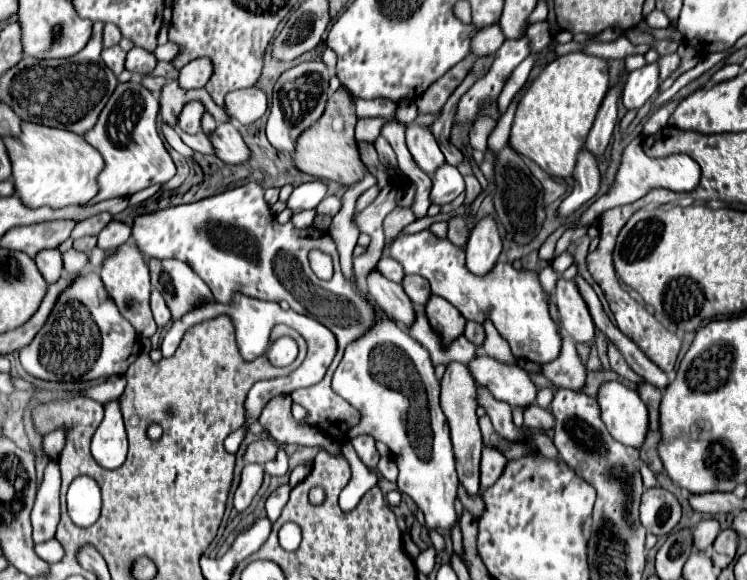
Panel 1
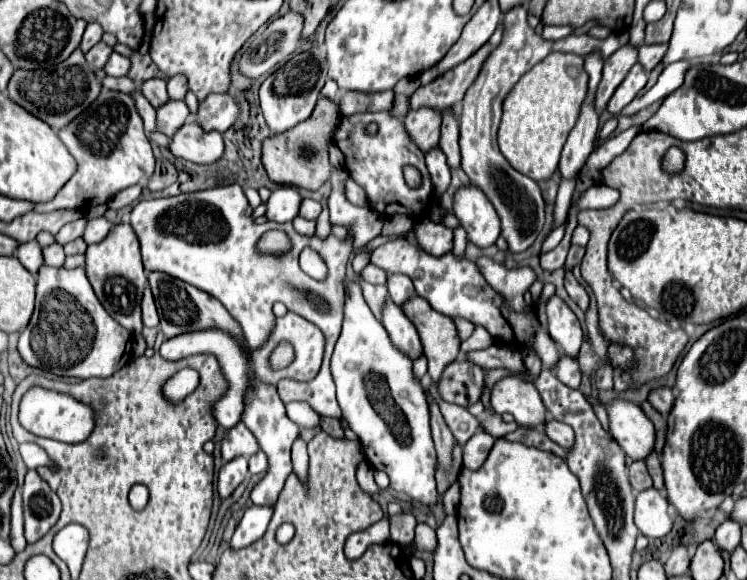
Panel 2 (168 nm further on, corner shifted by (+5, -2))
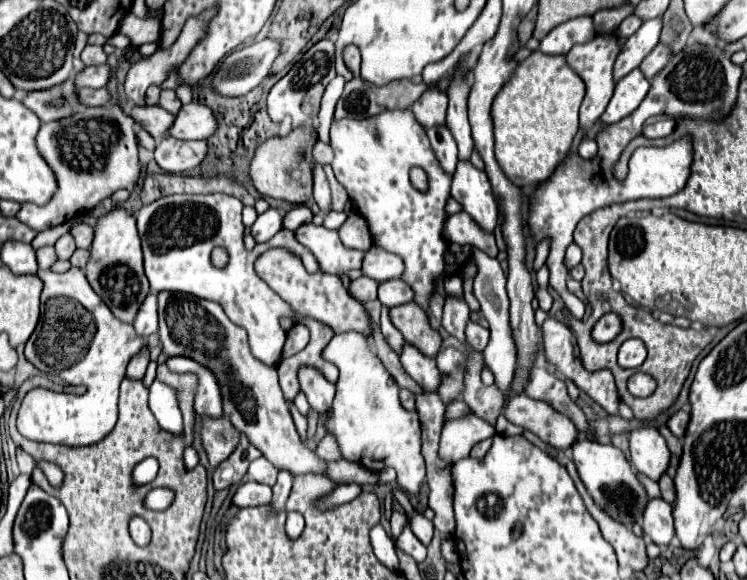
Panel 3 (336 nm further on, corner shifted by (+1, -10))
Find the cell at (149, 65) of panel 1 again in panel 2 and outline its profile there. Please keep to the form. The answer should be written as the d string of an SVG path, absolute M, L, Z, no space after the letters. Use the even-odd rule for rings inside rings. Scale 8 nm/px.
M113 52L107 60L107 64L103 66L103 70L107 76L125 76L129 72L129 58Z

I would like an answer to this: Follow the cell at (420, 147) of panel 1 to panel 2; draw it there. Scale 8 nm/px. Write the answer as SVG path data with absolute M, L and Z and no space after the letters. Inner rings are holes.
M417 108L405 114L405 128L413 142L427 152L435 148L439 142L439 128L441 128L441 112L437 108Z

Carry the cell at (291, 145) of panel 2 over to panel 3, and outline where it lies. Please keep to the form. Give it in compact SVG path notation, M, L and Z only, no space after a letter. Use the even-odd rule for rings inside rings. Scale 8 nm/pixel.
M313 124L301 126L291 130L287 136L269 138L263 142L251 160L251 180L257 188L257 192L265 198L277 198L287 200L293 204L305 204L309 198L313 198L313 146L317 142L317 128Z

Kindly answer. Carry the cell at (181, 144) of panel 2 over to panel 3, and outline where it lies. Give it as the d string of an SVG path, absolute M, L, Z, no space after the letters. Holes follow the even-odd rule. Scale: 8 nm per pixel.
M173 136L163 138L155 148L155 162L165 172L195 170L207 158L207 140L177 140Z

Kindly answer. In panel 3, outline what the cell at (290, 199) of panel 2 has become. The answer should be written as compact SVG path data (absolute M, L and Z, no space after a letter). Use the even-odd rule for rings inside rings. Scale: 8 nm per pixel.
M269 208L267 212L259 214L257 222L251 226L251 234L257 242L267 242L271 236L275 236L275 232L279 232L283 228L283 218L285 212L277 210L277 208Z

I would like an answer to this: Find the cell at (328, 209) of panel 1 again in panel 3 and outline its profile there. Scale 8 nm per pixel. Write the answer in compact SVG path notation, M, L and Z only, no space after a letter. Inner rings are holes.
M295 206L293 210L287 212L287 220L285 220L285 228L287 230L297 230L303 224L309 224L313 220L313 212L307 206Z

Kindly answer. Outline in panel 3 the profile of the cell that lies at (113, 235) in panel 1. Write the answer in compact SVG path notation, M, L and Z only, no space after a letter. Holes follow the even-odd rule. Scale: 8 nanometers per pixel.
M79 224L75 230L71 230L71 234L75 236L75 244L77 248L89 248L95 236L95 230L89 224Z

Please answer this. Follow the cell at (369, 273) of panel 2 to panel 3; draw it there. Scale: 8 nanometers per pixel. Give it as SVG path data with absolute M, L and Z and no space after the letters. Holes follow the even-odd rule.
M361 276L357 280L351 282L351 294L353 298L361 300L361 302L369 302L369 300L375 300L377 298L377 280L371 280L367 276Z

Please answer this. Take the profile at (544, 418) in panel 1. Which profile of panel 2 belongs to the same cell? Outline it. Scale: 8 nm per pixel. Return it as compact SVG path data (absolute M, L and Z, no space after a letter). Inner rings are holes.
M551 420L551 422L545 424L545 434L547 434L553 442L557 442L561 448L565 448L567 452L571 450L571 444L575 442L573 430L571 430L567 424L557 422L557 420Z

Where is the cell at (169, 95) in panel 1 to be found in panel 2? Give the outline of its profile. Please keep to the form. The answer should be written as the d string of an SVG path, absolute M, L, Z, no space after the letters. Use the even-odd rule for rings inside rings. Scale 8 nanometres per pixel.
M151 78L151 80L145 80L145 82L141 84L141 90L143 90L145 98L147 98L155 108L159 108L161 104L165 104L165 102L169 100L169 96L167 96L167 86L165 86L165 84L167 84L167 82L161 80L161 78Z

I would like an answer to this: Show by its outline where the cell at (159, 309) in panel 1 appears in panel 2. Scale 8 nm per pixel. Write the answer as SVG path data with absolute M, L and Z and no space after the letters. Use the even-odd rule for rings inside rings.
M145 288L143 302L141 302L141 308L143 308L143 326L155 328L155 326L159 324L159 314L157 314L157 308L155 308L155 302L153 302L151 288Z

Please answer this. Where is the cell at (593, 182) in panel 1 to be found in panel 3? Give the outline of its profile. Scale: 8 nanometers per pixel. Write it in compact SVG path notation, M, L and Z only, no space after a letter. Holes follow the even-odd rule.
M613 34L611 36L595 36L587 44L573 46L571 52L565 56L567 64L583 78L583 82L587 86L587 94L585 94L585 100L581 104L581 114L579 114L579 128L581 128L581 132L587 132L599 120L599 116L605 112L605 106L609 104L609 100L613 96L615 82L613 82L611 70L613 70L615 56L619 54L619 48L621 48L619 40Z

